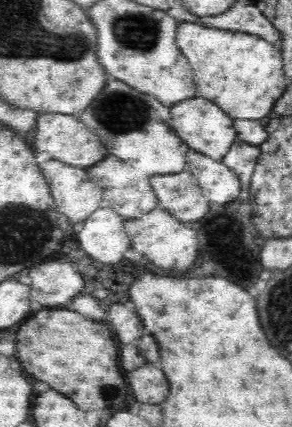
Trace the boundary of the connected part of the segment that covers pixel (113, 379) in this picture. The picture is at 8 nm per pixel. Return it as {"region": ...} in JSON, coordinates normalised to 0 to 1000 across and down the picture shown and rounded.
{"region":[[[236,724],[127,728],[58,775],[58,836],[92,874],[229,925],[243,939],[284,953],[284,963],[312,963],[312,953],[380,953],[387,963],[414,963],[435,953],[435,906],[421,906],[421,878],[401,859],[401,813],[366,761],[291,747],[284,738]]]}

